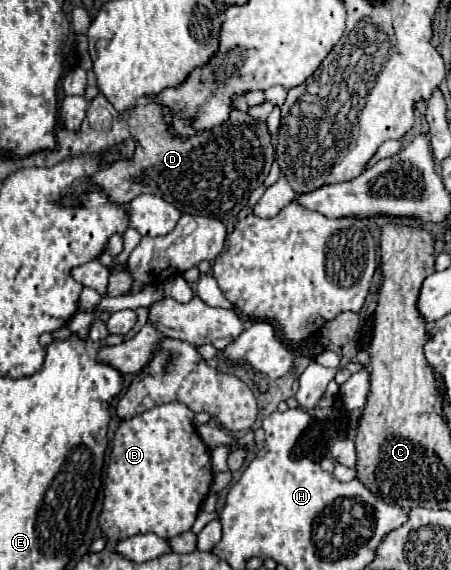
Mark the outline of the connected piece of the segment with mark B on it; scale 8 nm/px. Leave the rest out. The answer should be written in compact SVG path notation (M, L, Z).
M164 403L152 407L150 411L144 411L142 415L136 415L134 419L120 423L110 453L104 489L104 509L100 515L100 527L112 543L140 533L156 533L162 539L172 539L174 535L180 535L194 525L200 505L212 485L212 465L210 449L196 433L192 419L194 413L186 405Z

